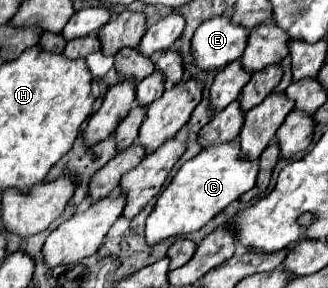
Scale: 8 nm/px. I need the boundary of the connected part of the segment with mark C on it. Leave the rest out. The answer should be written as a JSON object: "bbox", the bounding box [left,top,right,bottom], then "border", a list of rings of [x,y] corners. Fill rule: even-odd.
{"bbox":[146,142,258,246],"border":[[[234,142],[234,146],[222,144],[204,148],[200,154],[180,166],[172,182],[158,196],[154,210],[146,220],[146,244],[154,246],[162,240],[200,230],[230,202],[238,200],[244,192],[248,192],[256,182],[256,174],[258,162],[240,160],[238,142]]]}

